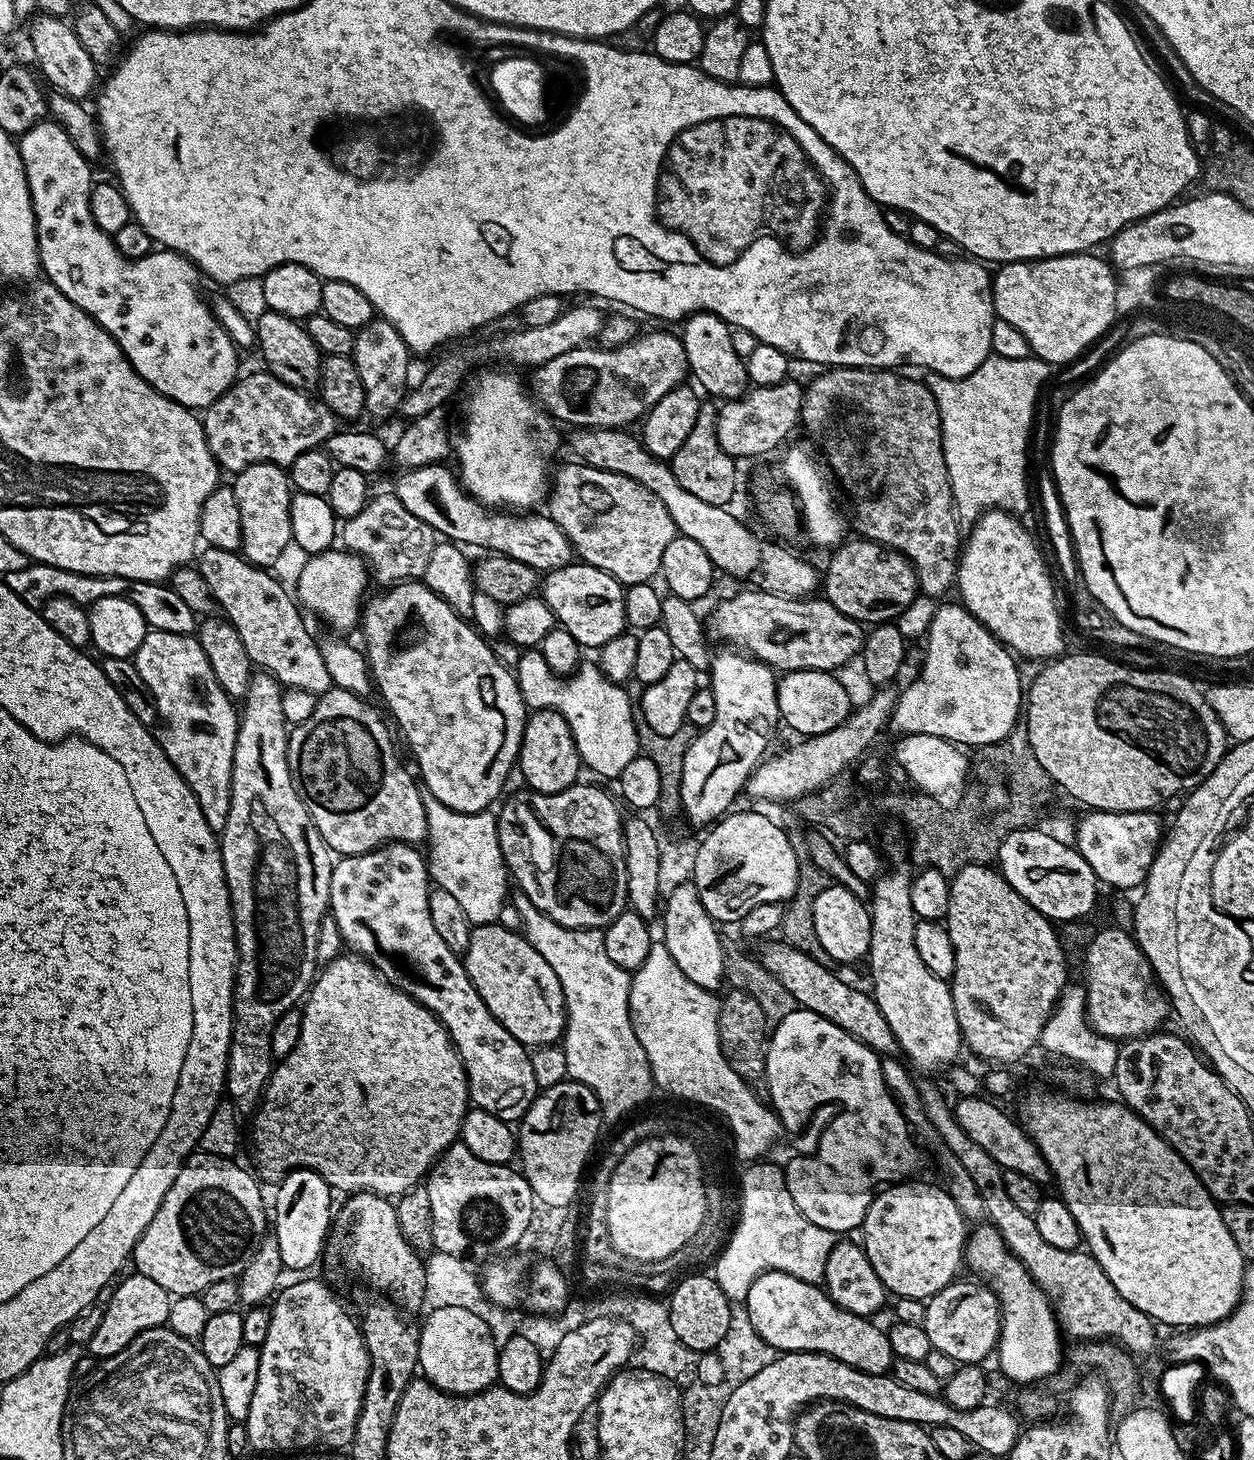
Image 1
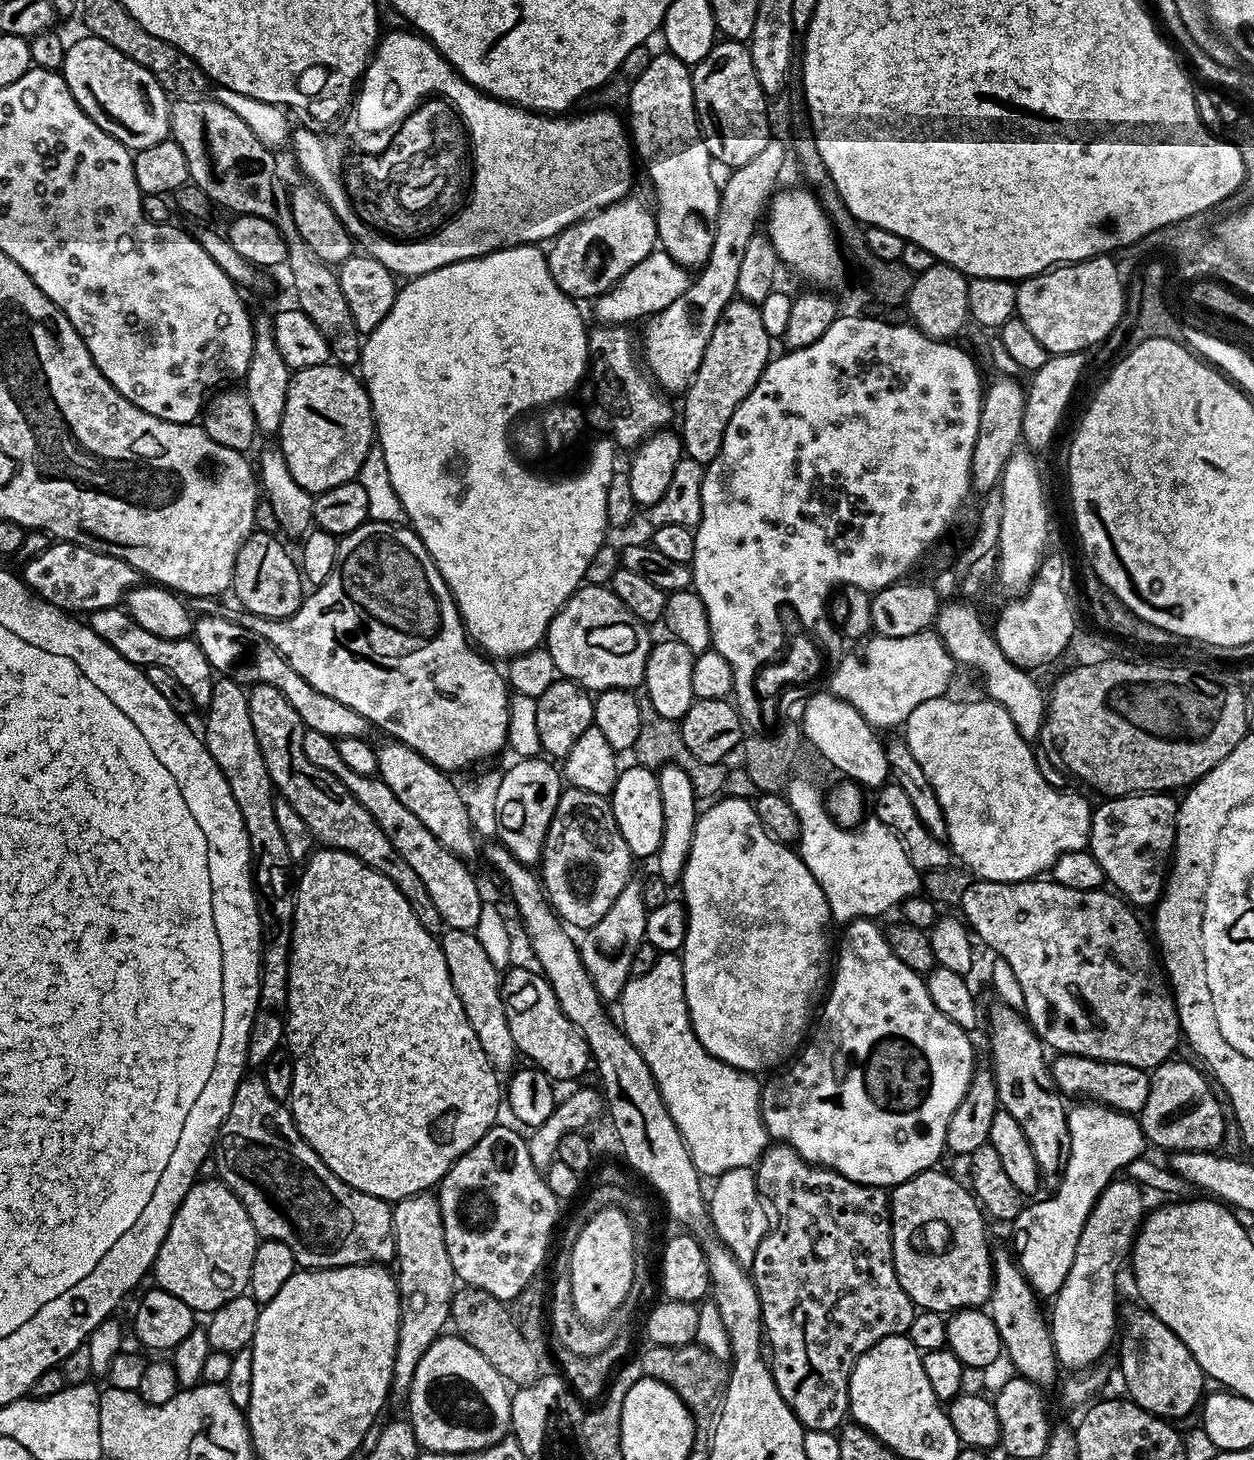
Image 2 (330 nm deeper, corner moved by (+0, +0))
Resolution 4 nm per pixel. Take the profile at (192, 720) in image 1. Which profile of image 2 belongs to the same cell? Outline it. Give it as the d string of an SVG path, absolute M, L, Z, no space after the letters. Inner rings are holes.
M120 606L93 612L87 617L86 623L89 628L94 630L94 634L98 634L98 638L102 638L107 644L114 646L118 650L118 654L122 654L132 664L141 666L157 664L170 670L170 674L174 674L174 678L178 678L178 682L182 682L182 686L186 686L186 690L190 690L193 705L200 710L207 709L212 697L214 670L210 666L206 654L202 654L202 650L196 645L195 639L158 638L158 634L150 634L150 630L142 630L142 626L138 626L138 622L134 622L134 618L129 612Z

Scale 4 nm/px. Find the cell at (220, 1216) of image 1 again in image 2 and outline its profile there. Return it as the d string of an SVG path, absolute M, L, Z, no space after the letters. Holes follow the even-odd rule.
M197 1179L178 1206L170 1230L156 1255L155 1283L200 1314L210 1314L230 1298L245 1295L258 1243L246 1206L224 1181Z

